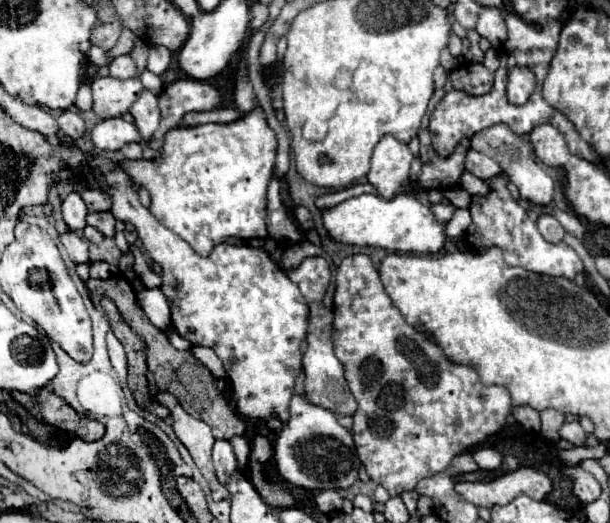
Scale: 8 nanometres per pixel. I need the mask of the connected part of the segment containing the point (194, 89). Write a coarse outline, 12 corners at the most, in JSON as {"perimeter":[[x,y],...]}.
{"perimeter":[[179,78],[159,94],[161,126],[149,146],[193,110],[215,110],[219,92],[207,82]]}

